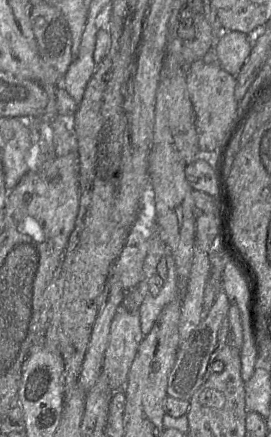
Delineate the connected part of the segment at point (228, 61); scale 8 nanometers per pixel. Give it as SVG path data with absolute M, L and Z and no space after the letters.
M222 32L215 41L216 55L222 69L236 76L246 62L252 44L244 33Z

